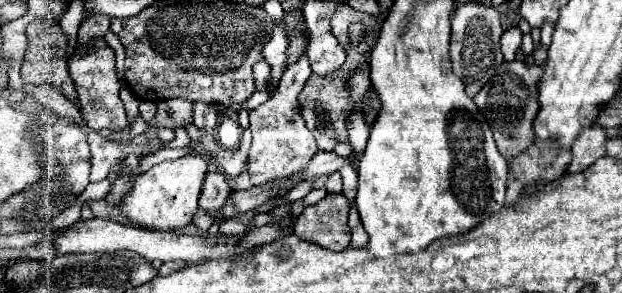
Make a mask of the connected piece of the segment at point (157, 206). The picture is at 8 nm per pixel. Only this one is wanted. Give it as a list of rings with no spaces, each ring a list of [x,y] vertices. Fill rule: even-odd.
[[[189,154],[173,162],[155,164],[149,172],[137,176],[133,188],[123,196],[121,212],[129,224],[145,230],[179,230],[191,224],[193,214],[197,212],[197,200],[207,174],[205,154]]]

